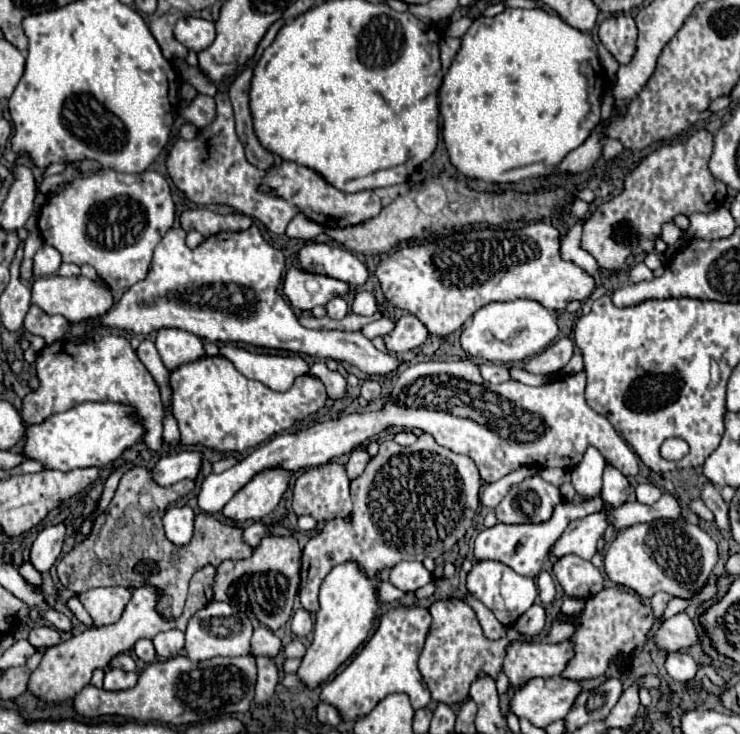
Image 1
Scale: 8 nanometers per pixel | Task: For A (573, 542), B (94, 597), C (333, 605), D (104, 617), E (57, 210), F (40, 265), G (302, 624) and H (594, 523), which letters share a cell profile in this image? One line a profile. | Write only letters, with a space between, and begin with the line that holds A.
A H
B D
C
E
F
G

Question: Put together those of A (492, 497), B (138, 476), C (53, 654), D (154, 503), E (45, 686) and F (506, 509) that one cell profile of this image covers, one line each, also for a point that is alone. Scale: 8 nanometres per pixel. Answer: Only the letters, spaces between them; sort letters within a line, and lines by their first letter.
A
B D
C E
F

